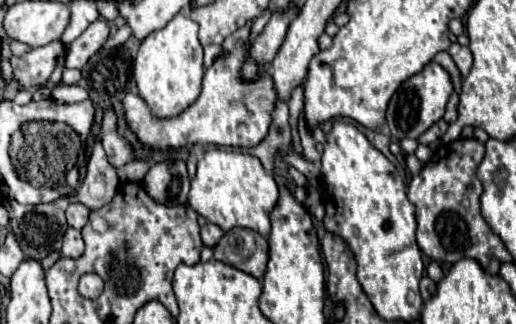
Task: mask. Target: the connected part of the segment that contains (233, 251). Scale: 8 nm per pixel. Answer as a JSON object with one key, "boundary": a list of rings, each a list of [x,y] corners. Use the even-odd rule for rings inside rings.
{"boundary":[[[235,228],[231,232],[227,232],[223,238],[227,238],[223,244],[221,240],[217,242],[217,246],[213,248],[213,258],[227,262],[231,266],[235,266],[237,270],[243,270],[255,278],[261,278],[265,274],[265,262],[269,258],[269,246],[267,240],[253,230],[247,228]],[[235,236],[253,236],[255,238],[255,250],[237,244],[239,238]]]}

